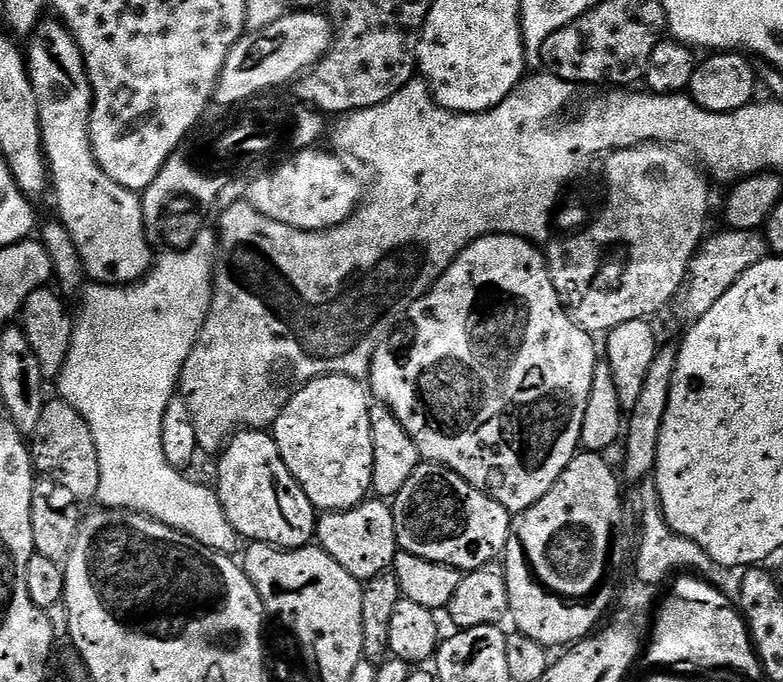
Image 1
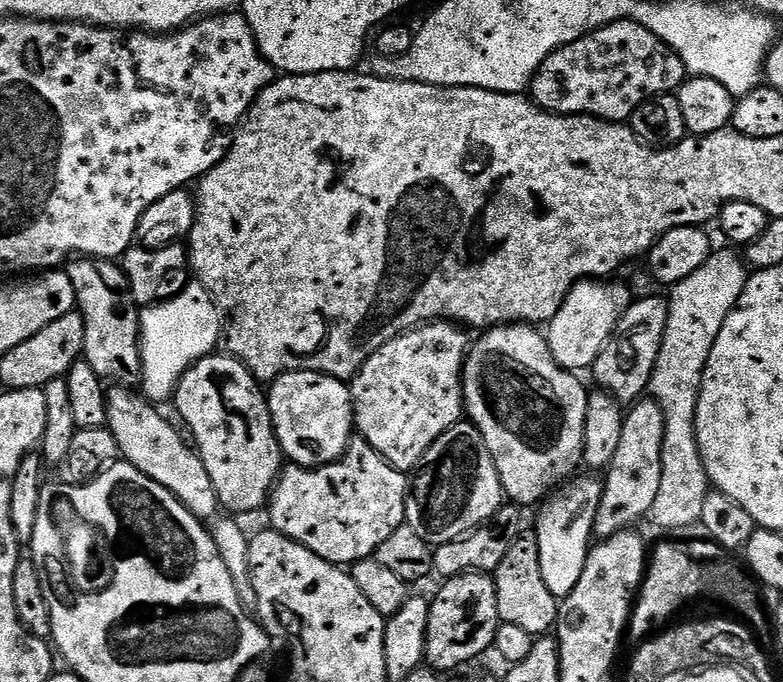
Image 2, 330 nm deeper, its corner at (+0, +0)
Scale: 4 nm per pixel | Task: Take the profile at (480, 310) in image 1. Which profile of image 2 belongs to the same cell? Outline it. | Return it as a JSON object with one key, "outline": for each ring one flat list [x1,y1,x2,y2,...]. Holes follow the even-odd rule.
{"outline":[[497,324,495,328,487,329,480,341,469,347,467,356,464,357,464,370,462,373,462,391,464,394,464,411,467,419,482,434,486,442,486,450,490,450,490,458,498,470,500,485,504,488,505,497,513,505,520,504,539,505,541,501,552,495,561,484,577,475,584,459,584,431,586,430,586,406,590,395,589,389,584,389,581,377,575,372,568,372,550,354,545,333,539,327,530,324]]}

